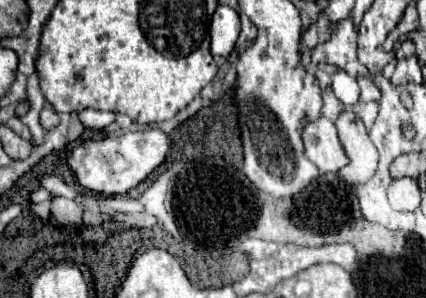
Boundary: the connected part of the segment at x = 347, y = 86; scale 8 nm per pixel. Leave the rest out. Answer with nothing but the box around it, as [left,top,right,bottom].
[332,71,360,107]

